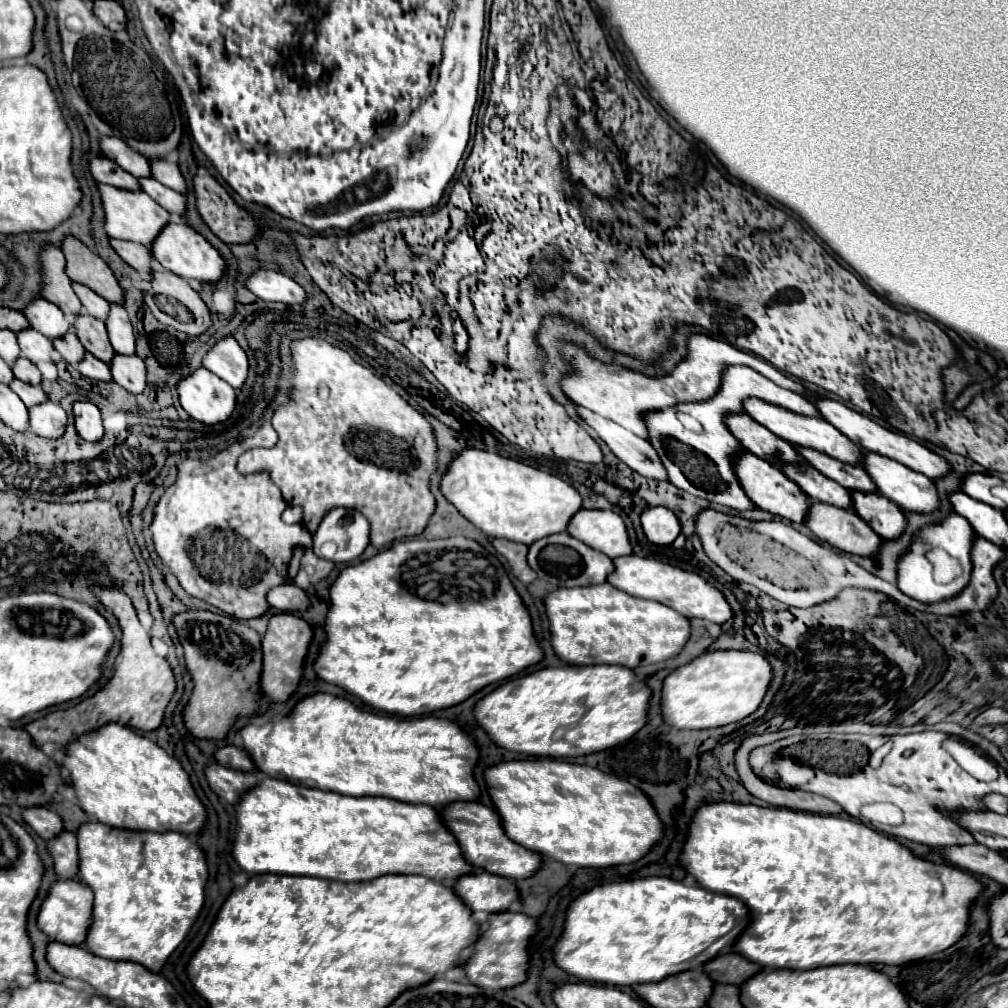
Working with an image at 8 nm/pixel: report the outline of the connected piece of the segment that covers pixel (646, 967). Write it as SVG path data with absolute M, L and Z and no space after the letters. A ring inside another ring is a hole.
M663 876L635 878L623 882L609 882L579 894L565 912L561 936L553 944L555 964L581 980L601 982L611 986L631 986L643 982L659 982L671 974L693 970L715 958L725 946L733 944L739 932L747 926L749 912L733 896L707 892L699 886L685 886Z

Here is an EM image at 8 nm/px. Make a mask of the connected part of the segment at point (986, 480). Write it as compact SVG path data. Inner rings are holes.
M975 472L975 474L967 474L967 476L963 478L961 490L963 490L967 496L979 500L979 502L985 502L985 504L989 504L989 506L993 506L993 508L999 508L999 510L1007 510L1007 504L1005 504L999 496L995 496L995 494L991 492L991 488L997 486L997 484L1005 486L1005 482L1003 482L1001 478L997 478L997 476Z

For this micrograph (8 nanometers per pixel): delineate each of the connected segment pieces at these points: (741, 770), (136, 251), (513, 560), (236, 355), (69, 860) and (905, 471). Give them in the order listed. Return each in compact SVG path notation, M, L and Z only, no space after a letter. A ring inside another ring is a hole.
M781 730L781 732L769 732L769 734L753 734L749 738L745 738L737 752L735 752L735 770L739 774L739 782L745 786L745 790L771 804L771 806L777 806L777 808L789 808L789 810L801 810L801 812L817 812L817 814L839 814L841 808L839 804L827 800L825 796L819 796L819 794L811 794L811 792L803 792L803 790L787 790L787 788L777 788L777 786L771 786L763 780L759 780L747 766L747 754L751 748L755 746L761 746L763 742L773 742L777 738L783 738L787 736L787 730Z
M109 238L109 244L121 256L121 260L125 260L131 268L135 268L139 272L139 276L143 280L147 280L151 276L153 264L151 264L151 252L147 246L129 244L127 240L113 240L113 238Z
M489 538L489 542L493 544L493 548L501 556L505 556L515 578L519 578L525 584L531 584L535 580L535 572L527 564L527 546L525 544L511 542L511 540L505 540L505 538Z
M225 336L203 356L203 368L217 374L233 388L241 388L247 378L249 360L237 340L233 336Z
M67 830L47 842L47 852L53 858L53 870L59 880L77 880L77 842Z
M865 452L861 454L861 468L869 474L869 478L873 480L873 484L877 486L877 490L887 496L891 502L895 502L897 506L905 508L905 510L915 510L915 512L933 512L939 506L939 498L933 486L933 480L913 472L911 468L905 468L903 464L897 464L895 460L889 460L885 456L873 454L873 452Z

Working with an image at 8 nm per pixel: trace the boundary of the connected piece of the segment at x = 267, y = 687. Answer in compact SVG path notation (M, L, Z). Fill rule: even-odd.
M275 614L269 620L267 632L261 638L261 650L263 650L263 668L261 668L261 694L271 702L285 702L291 692L297 688L303 668L303 658L307 654L309 642L311 642L313 630L311 626L293 616L293 614Z

